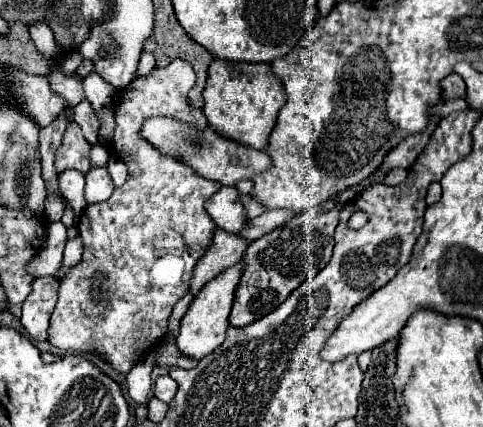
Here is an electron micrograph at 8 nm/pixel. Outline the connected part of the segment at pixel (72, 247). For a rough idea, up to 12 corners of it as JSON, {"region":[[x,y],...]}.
{"region":[[82,238],[66,242],[62,268],[56,272],[64,278],[68,268],[82,258]]}

